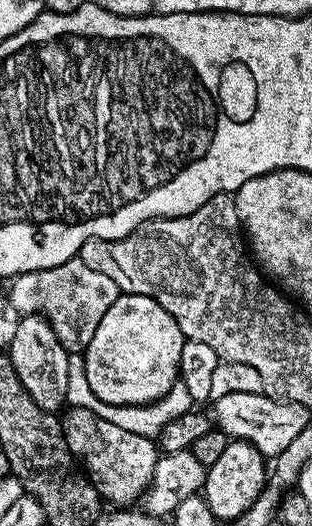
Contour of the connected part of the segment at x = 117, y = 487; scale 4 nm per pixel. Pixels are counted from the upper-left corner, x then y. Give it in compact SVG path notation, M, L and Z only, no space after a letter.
M70 406L62 418L66 445L80 461L90 483L104 502L117 507L127 507L146 492L155 471L159 449L149 437L126 431L105 419L91 409Z

